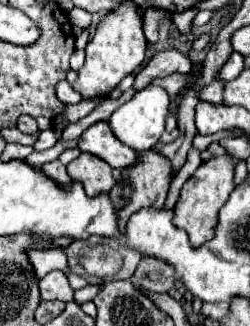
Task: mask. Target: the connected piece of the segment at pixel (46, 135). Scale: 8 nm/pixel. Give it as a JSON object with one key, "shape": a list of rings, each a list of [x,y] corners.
{"shape":[[[48,128],[46,132],[42,132],[42,134],[40,134],[38,142],[34,144],[34,150],[46,150],[46,148],[52,148],[56,142],[58,142],[56,134],[54,134],[54,132]]]}

